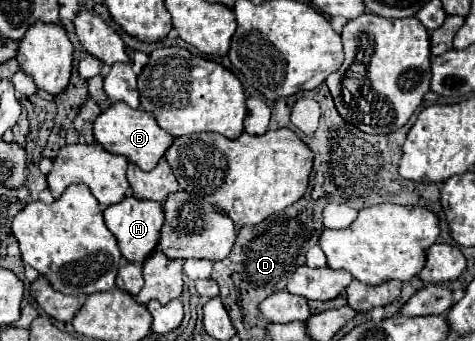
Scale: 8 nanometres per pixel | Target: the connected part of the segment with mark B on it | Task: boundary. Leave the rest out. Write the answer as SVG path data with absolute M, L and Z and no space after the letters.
M111 103L109 109L105 109L95 125L93 125L95 139L109 151L109 153L121 153L133 163L137 163L141 169L149 171L153 169L159 159L165 155L165 151L171 147L173 137L159 127L157 119L143 109L131 109L127 103Z

